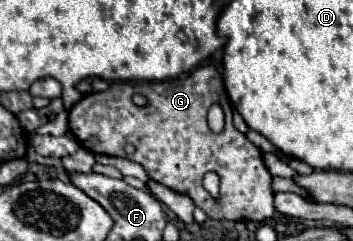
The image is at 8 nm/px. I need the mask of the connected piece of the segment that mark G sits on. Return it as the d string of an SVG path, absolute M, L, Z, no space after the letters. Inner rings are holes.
M212 64L198 66L190 74L184 74L174 80L164 80L164 82L112 82L108 90L104 92L92 92L82 96L70 110L68 110L68 126L70 132L80 140L80 144L94 152L94 154L108 154L108 156L120 156L128 158L132 162L138 162L144 166L148 176L176 192L186 192L198 208L202 208L210 218L218 220L254 220L262 222L274 216L274 190L272 190L272 176L268 168L264 166L262 152L254 148L254 144L246 138L246 134L238 132L232 124L232 108L224 108L226 114L226 126L222 132L212 132L206 122L206 112L212 104L222 102L224 94L224 84L222 76ZM134 94L142 94L148 104L146 106L136 106L132 102ZM124 144L134 144L136 152L126 154ZM214 170L220 176L220 196L212 198L204 188L202 188L202 176Z

